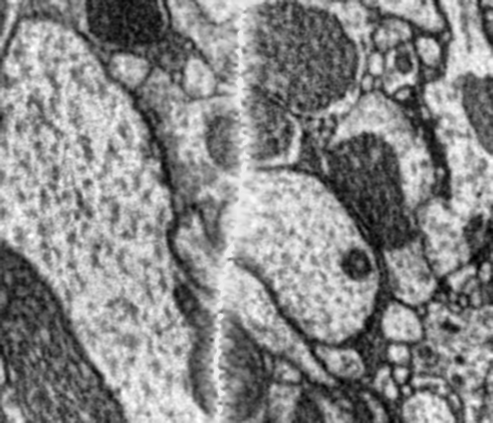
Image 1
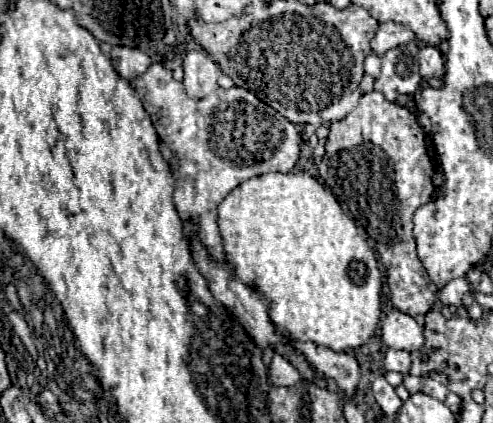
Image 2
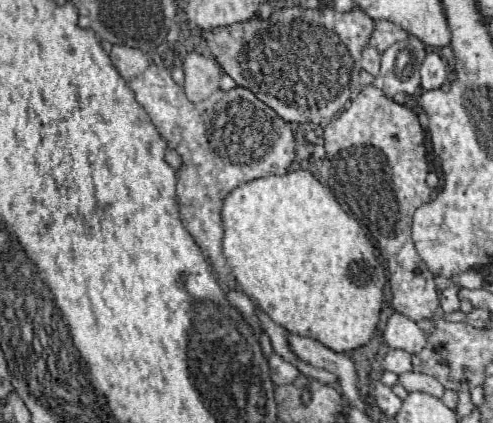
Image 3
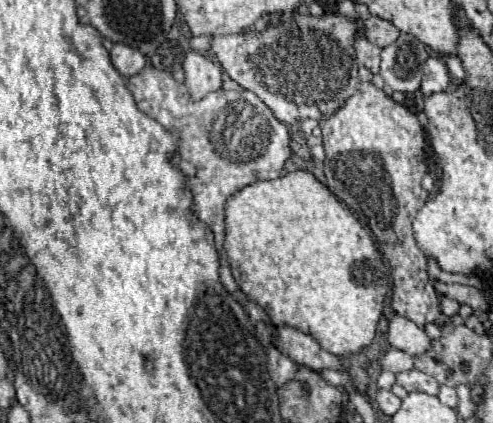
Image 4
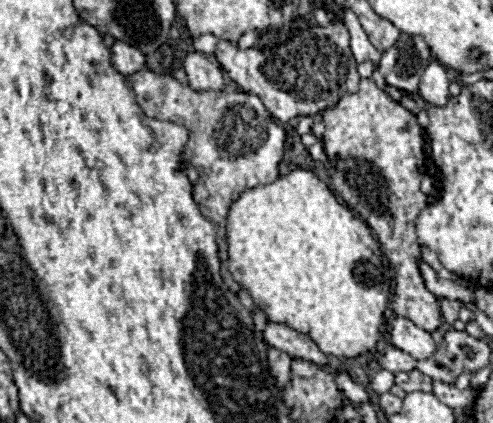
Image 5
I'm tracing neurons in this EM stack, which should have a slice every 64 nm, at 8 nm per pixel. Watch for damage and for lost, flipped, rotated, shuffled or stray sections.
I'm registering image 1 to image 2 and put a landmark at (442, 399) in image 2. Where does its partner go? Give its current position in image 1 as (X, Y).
(443, 393)

